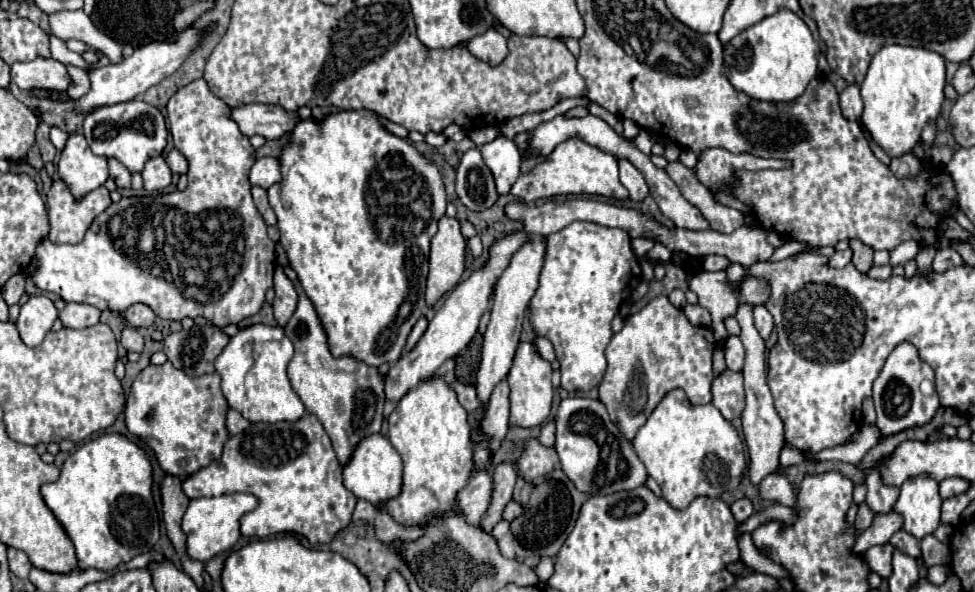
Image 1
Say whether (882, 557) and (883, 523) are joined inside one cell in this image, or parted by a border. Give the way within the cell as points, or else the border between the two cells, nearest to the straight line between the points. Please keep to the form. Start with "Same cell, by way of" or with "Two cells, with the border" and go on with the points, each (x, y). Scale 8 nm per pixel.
Two cells, with the border (864, 555), (864, 552), (866, 552), (868, 548), (871, 548), (872, 546), (887, 544), (890, 542)

